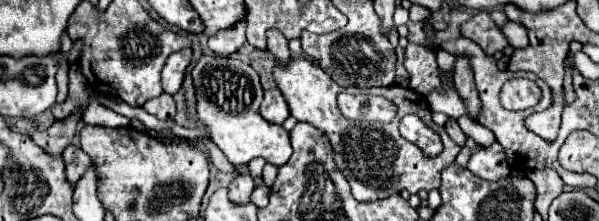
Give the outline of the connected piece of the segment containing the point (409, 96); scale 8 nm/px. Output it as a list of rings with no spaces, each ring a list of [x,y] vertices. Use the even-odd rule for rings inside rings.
[[[289,58],[287,64],[277,64],[273,68],[273,76],[275,76],[277,88],[283,92],[285,100],[289,104],[291,116],[295,116],[301,122],[313,124],[315,128],[325,132],[325,136],[331,140],[337,166],[343,172],[343,176],[347,178],[347,182],[351,184],[351,192],[353,192],[355,200],[359,200],[359,202],[371,202],[371,200],[387,198],[387,196],[401,192],[401,190],[409,190],[409,194],[417,194],[419,190],[439,188],[441,170],[447,164],[451,164],[451,160],[455,160],[455,156],[461,150],[461,146],[457,146],[447,136],[443,126],[433,124],[431,110],[427,108],[425,96],[417,94],[411,88],[403,88],[399,84],[393,84],[389,88],[375,88],[375,94],[389,98],[399,108],[397,118],[393,122],[381,124],[381,122],[343,118],[339,108],[337,108],[335,98],[339,92],[349,92],[349,90],[341,88],[337,82],[333,82],[321,70],[321,66],[317,62],[311,62],[307,58]],[[407,114],[419,116],[423,122],[427,122],[427,126],[431,130],[435,130],[439,134],[439,138],[443,142],[441,154],[437,154],[435,158],[429,158],[423,154],[423,150],[419,150],[419,146],[415,146],[413,142],[405,140],[399,134],[399,128],[397,128],[399,118],[407,116]]]

